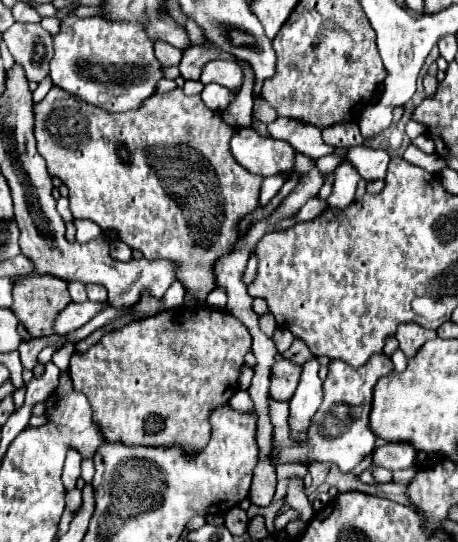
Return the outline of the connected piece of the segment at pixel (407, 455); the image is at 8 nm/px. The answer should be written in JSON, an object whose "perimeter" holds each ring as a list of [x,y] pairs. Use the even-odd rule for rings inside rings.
{"perimeter":[[[386,443],[372,453],[372,463],[390,471],[408,469],[416,465],[416,453],[408,443]]]}

